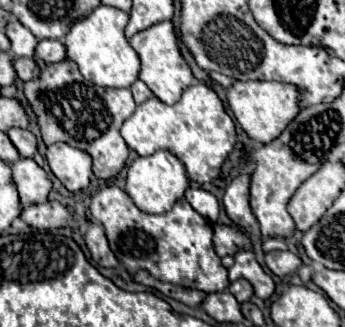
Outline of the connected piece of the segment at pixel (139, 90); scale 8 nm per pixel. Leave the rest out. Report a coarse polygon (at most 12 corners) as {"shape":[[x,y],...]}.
{"shape":[[142,80],[130,86],[136,104],[152,98],[150,88]]}

